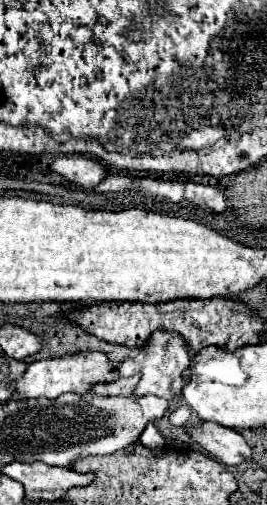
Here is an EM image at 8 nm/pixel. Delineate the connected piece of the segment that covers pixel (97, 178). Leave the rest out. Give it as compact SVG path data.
M57 156L51 164L51 170L83 188L93 188L107 176L103 164L89 156Z

